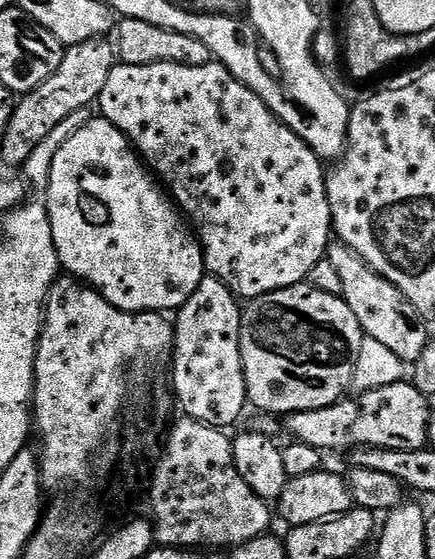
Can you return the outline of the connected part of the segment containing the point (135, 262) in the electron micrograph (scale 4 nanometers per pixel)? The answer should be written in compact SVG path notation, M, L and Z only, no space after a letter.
M93 118L86 126L79 128L62 146L62 150L58 150L58 154L54 154L54 162L52 163L50 178L48 179L46 203L54 246L60 259L61 269L67 275L74 276L86 284L91 284L96 291L103 294L106 302L118 306L118 310L126 310L127 312L158 312L161 314L175 313L187 302L190 294L194 294L194 290L198 290L198 286L204 281L206 275L204 249L200 247L199 239L194 235L193 229L186 223L179 207L161 191L158 184L158 189L156 189L155 183L157 184L157 181L150 175L149 169L129 142L127 136L124 136L122 130L118 130L111 122L103 118Z

